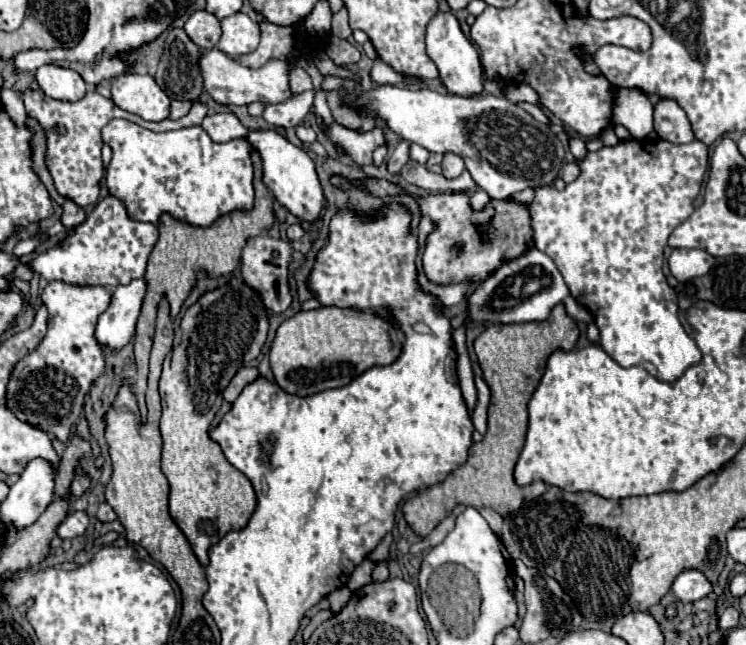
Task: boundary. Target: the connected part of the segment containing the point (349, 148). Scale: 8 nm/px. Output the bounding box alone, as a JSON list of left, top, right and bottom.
[324,123,384,165]

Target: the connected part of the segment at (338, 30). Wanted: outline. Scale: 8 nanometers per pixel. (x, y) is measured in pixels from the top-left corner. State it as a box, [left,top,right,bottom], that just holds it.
[332,7,352,39]

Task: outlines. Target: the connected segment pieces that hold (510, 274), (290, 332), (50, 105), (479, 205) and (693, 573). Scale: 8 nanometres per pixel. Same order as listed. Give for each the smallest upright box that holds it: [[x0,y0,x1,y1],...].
[[470,249,592,323],[270,307,402,397],[24,89,206,207],[470,189,490,211],[672,569,712,603]]

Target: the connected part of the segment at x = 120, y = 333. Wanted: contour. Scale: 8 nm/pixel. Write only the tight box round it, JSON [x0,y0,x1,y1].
[96,279,146,351]

